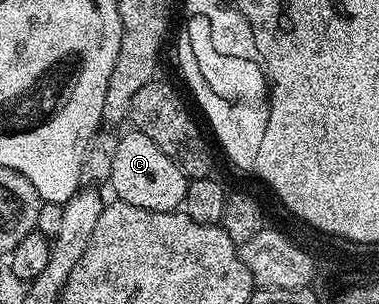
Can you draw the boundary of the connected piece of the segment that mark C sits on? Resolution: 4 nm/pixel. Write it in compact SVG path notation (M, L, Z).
M134 128L128 129L127 135L119 138L117 148L113 152L113 168L109 186L115 189L114 197L125 204L133 204L137 208L145 208L153 212L169 212L182 207L183 197L187 191L189 179L145 136Z

